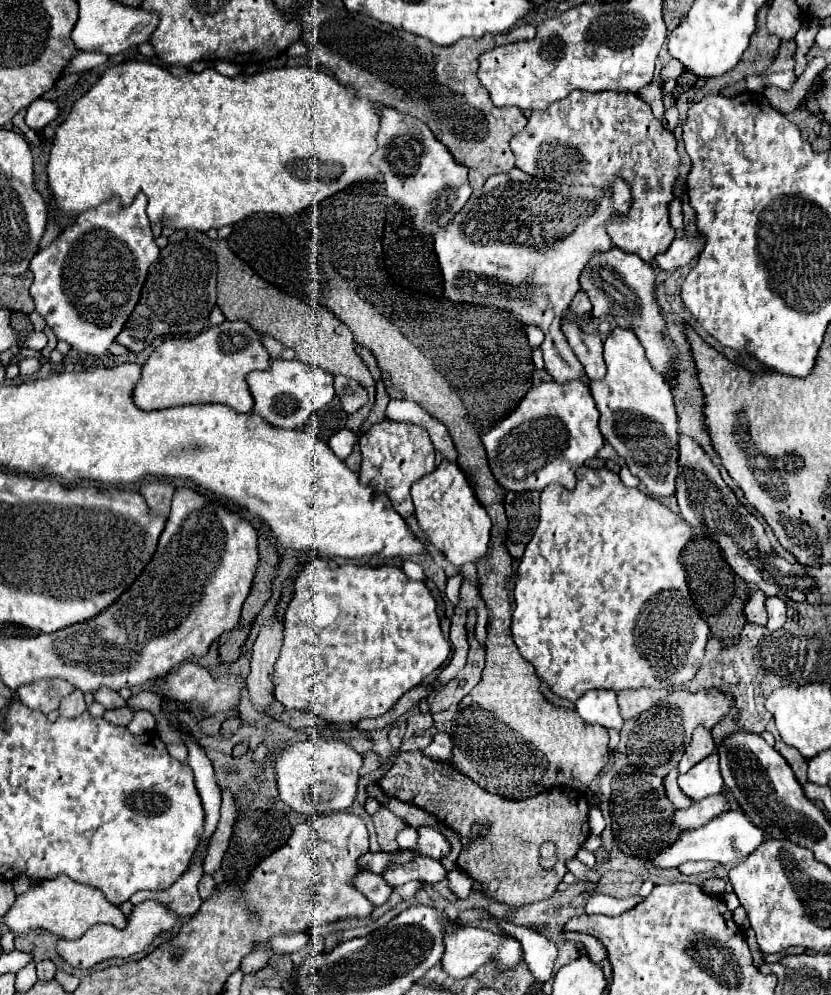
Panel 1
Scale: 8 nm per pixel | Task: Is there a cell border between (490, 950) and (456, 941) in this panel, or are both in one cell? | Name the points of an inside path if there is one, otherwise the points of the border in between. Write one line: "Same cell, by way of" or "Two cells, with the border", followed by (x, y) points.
Same cell, by way of (487, 950)

